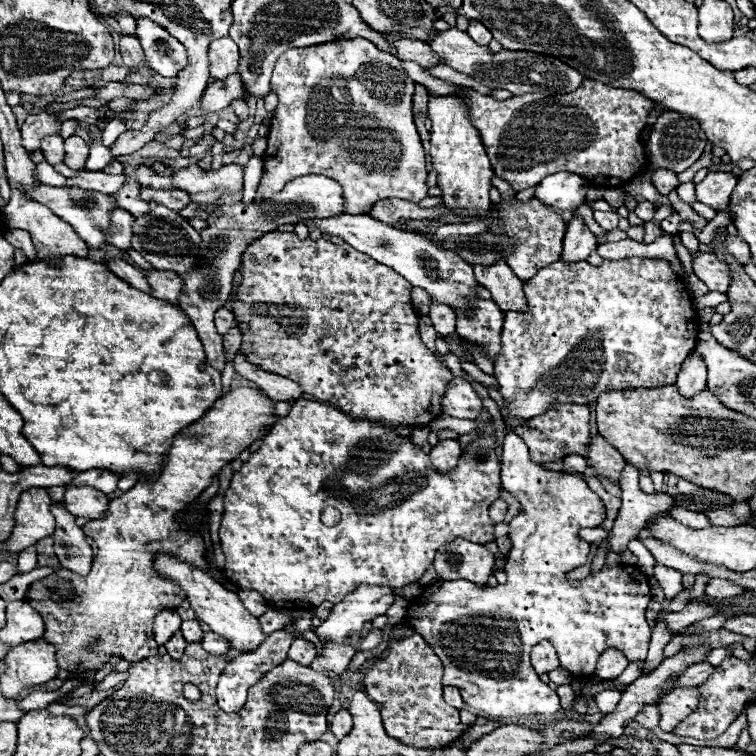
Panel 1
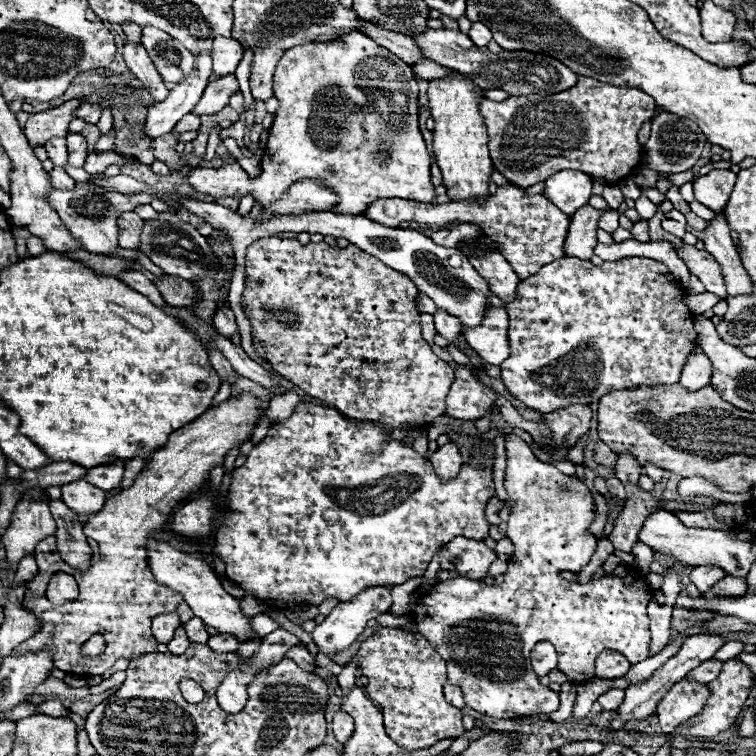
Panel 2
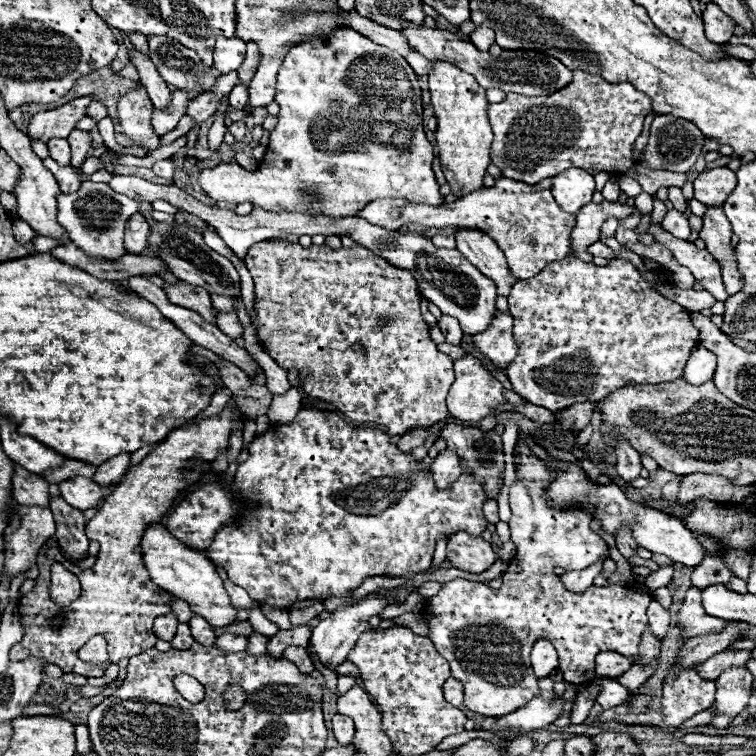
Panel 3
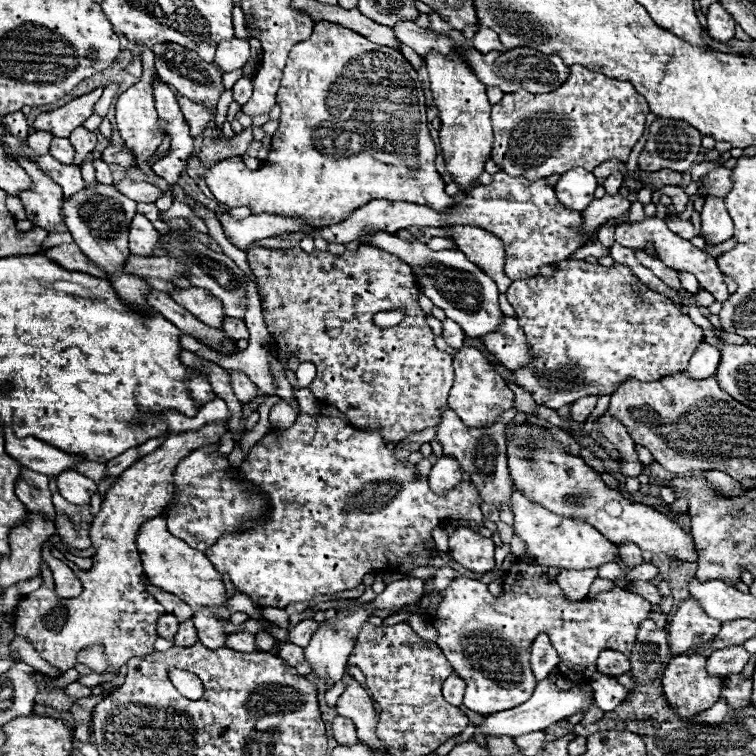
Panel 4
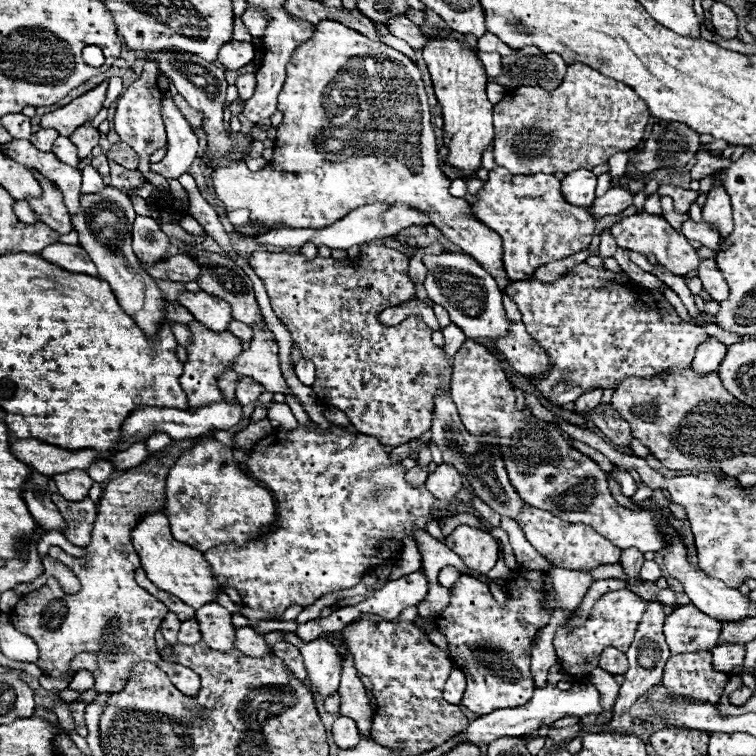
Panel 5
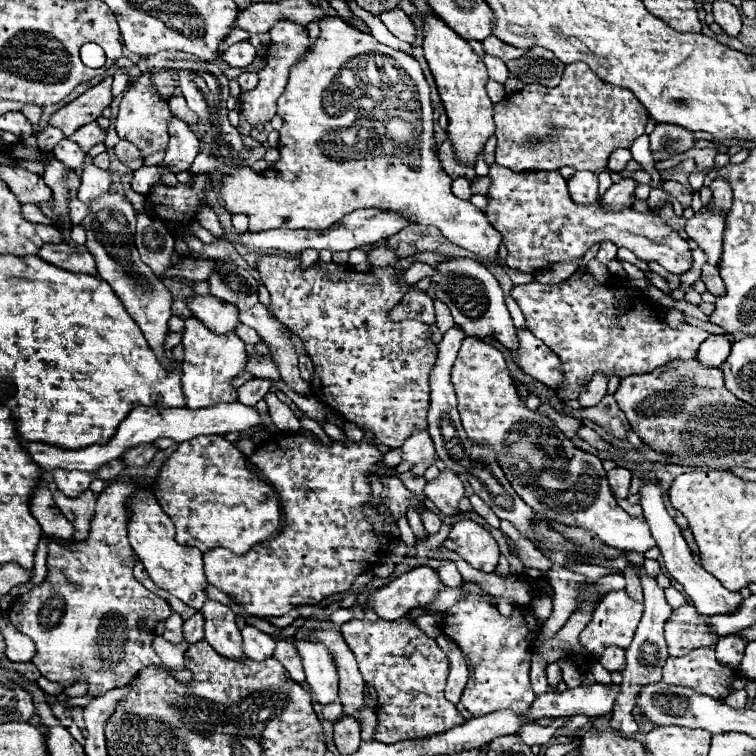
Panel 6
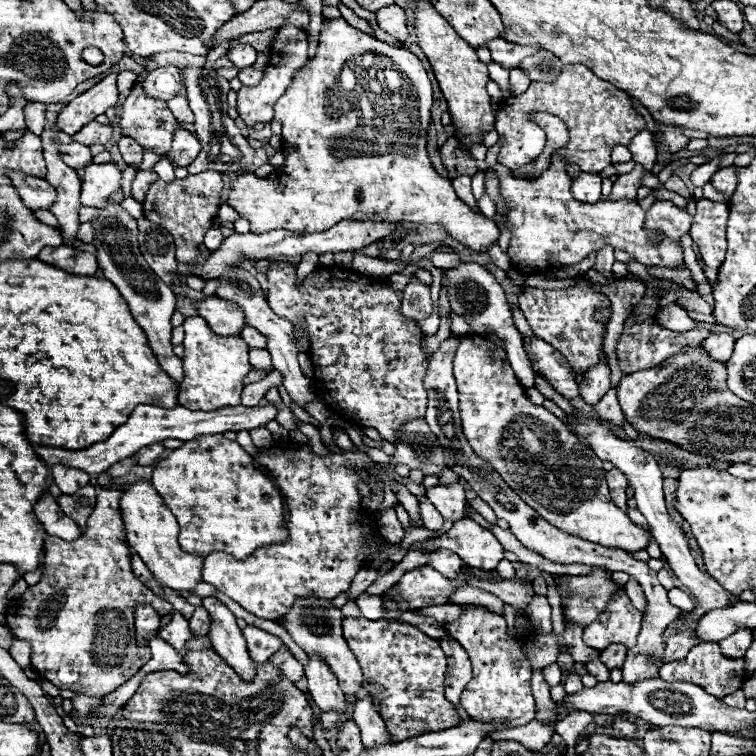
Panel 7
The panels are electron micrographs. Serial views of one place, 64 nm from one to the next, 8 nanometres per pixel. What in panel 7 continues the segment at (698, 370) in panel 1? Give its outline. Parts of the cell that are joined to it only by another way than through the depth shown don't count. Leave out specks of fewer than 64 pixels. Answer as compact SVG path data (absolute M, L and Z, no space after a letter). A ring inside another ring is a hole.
M710 334L704 342L702 348L706 348L706 352L710 352L710 356L714 356L714 360L722 360L726 362L732 356L732 348L734 348L734 338L730 334Z

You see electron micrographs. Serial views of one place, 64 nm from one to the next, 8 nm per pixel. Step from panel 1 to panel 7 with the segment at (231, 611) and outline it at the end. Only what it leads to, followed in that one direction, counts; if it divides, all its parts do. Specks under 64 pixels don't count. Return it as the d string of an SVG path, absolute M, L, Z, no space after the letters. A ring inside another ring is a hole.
M136 482L126 486L122 492L122 518L128 536L128 546L138 554L144 564L150 568L154 578L164 588L172 588L178 596L186 598L192 606L202 606L202 596L194 594L198 582L202 582L202 560L198 554L184 552L178 544L178 522L174 514L164 506L158 492L152 488L150 482Z

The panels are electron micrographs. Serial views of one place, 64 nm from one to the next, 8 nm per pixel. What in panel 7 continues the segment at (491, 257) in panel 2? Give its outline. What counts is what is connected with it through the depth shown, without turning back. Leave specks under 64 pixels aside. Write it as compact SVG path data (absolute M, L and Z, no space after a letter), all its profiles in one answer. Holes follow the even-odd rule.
M344 18L338 20L330 20L322 24L322 32L320 32L320 42L318 42L318 50L314 54L312 60L308 60L302 70L298 70L294 74L294 80L290 84L290 88L286 90L286 94L276 102L274 106L274 118L282 122L282 152L286 156L284 166L278 168L280 174L270 174L268 178L256 178L256 176L248 176L248 172L240 174L236 180L232 180L230 184L230 192L228 192L228 200L226 204L232 206L242 218L250 220L250 230L260 234L260 232L270 232L270 230L292 230L292 232L324 232L326 228L332 228L334 224L338 224L340 220L350 218L356 212L364 212L364 214L376 214L380 218L388 218L388 220L396 220L396 222L418 222L418 224L440 224L454 240L458 240L460 244L464 244L466 248L474 250L474 252L488 252L492 244L498 242L500 238L500 230L498 226L486 218L484 214L472 210L468 204L464 204L452 188L452 180L440 176L430 162L428 150L426 150L426 138L428 138L428 128L430 128L430 108L432 108L432 86L428 80L428 74L422 66L422 62L408 52L406 48L396 48L396 46L388 46L386 42L380 42L356 28L352 28ZM368 150L384 150L384 154L372 154L372 156L346 156L346 154L368 154Z

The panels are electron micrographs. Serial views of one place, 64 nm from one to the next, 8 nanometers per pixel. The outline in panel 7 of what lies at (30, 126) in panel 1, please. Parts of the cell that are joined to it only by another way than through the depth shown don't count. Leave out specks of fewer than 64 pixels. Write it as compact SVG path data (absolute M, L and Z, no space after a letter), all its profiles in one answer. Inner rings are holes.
M108 74L102 82L74 98L66 104L58 114L58 128L66 134L78 132L82 126L92 122L96 116L104 114L108 108L116 106L118 92L116 92L116 74Z

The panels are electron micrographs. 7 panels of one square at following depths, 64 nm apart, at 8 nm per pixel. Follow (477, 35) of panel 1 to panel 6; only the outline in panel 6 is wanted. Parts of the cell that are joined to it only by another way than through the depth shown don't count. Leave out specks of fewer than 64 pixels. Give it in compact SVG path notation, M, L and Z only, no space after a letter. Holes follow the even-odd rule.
M488 36L486 40L482 40L482 46L484 46L484 52L486 54L492 54L504 62L508 60L516 60L516 58L522 58L526 54L524 48L512 48L508 44L504 44L502 40L498 40L496 36Z

